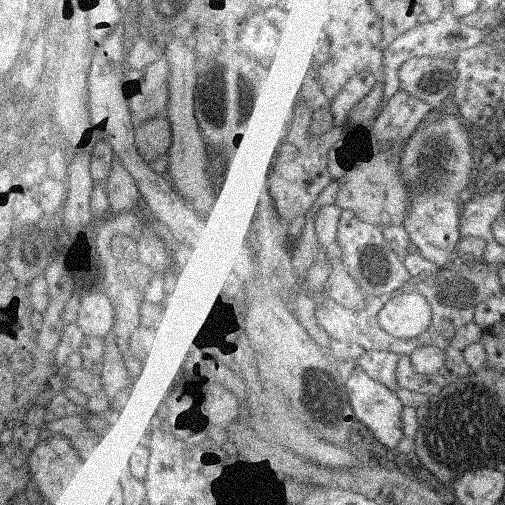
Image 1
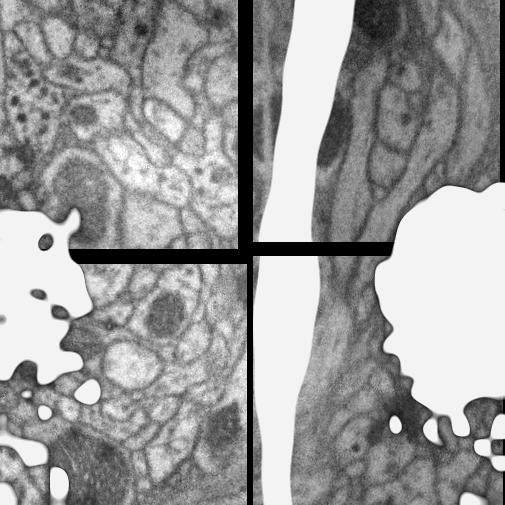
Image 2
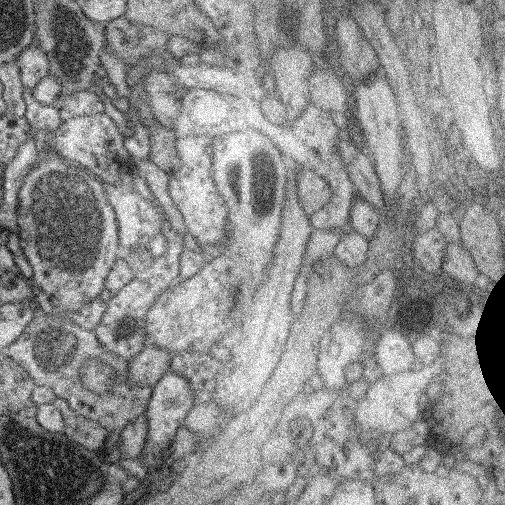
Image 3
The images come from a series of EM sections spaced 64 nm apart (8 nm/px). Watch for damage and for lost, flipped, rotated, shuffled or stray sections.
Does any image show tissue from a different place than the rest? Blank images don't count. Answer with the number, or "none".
none

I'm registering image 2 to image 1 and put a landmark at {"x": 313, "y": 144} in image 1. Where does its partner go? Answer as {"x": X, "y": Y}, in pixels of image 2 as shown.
{"x": 204, "y": 169}

